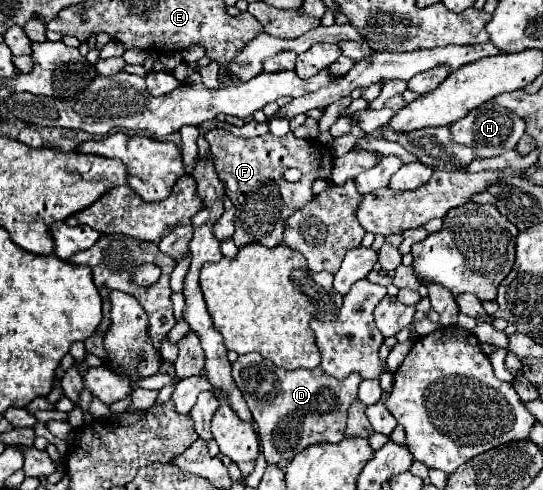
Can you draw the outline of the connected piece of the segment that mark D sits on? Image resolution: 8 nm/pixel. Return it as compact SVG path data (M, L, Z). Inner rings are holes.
M257 352L239 356L231 364L231 374L253 414L263 456L269 464L293 458L311 444L339 442L347 426L347 408L357 398L357 388L361 384L361 378L355 374L347 380L335 380L321 368L289 372L285 368L277 368ZM295 422L297 428L293 428Z

